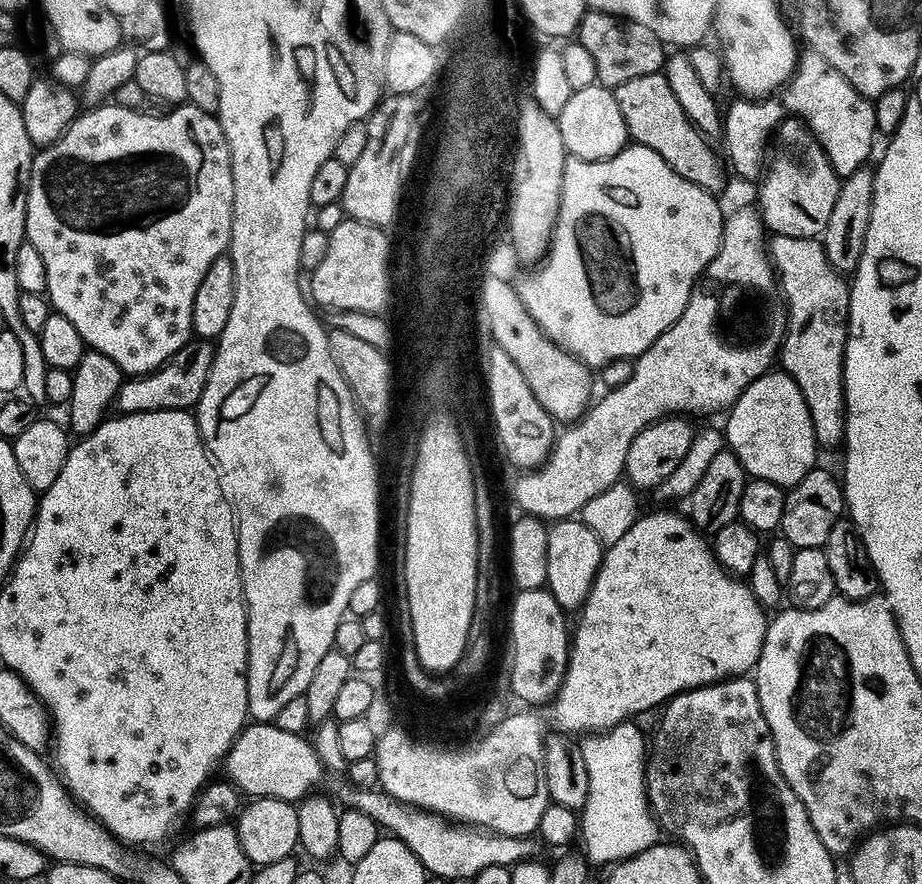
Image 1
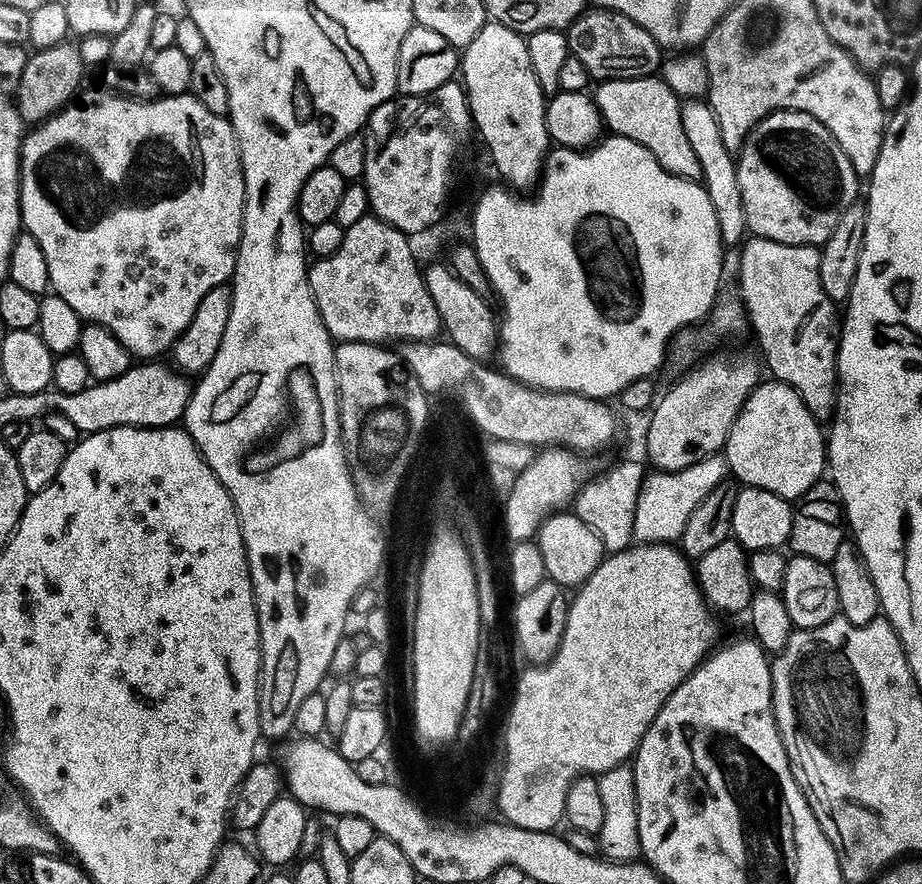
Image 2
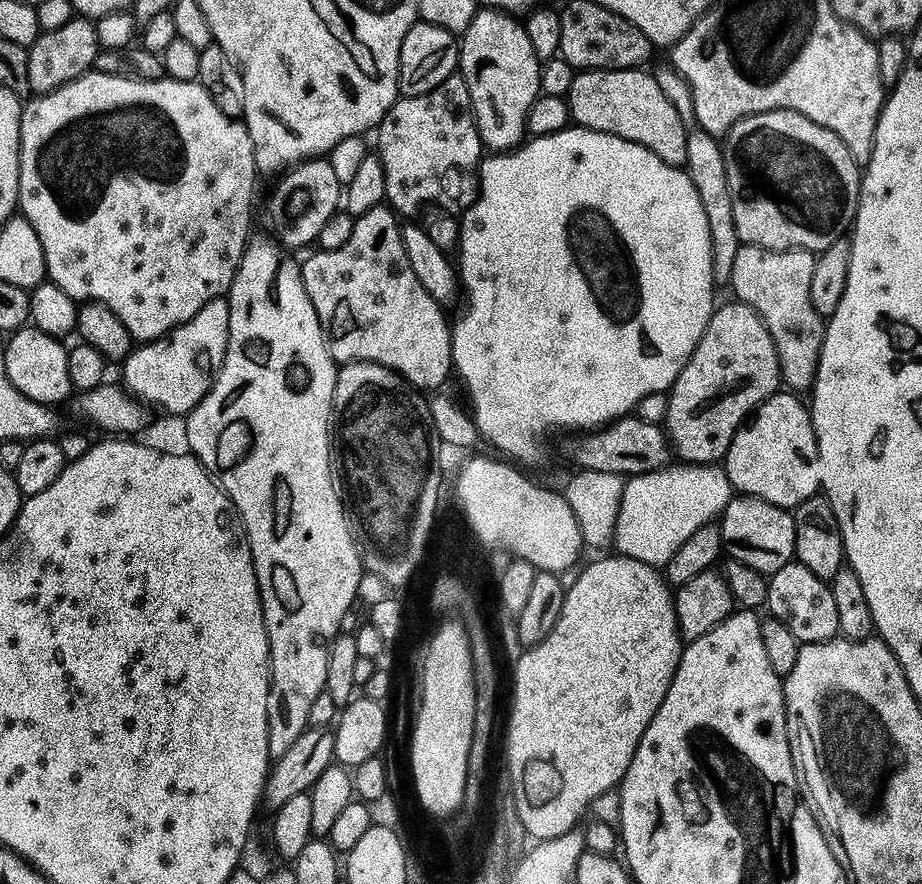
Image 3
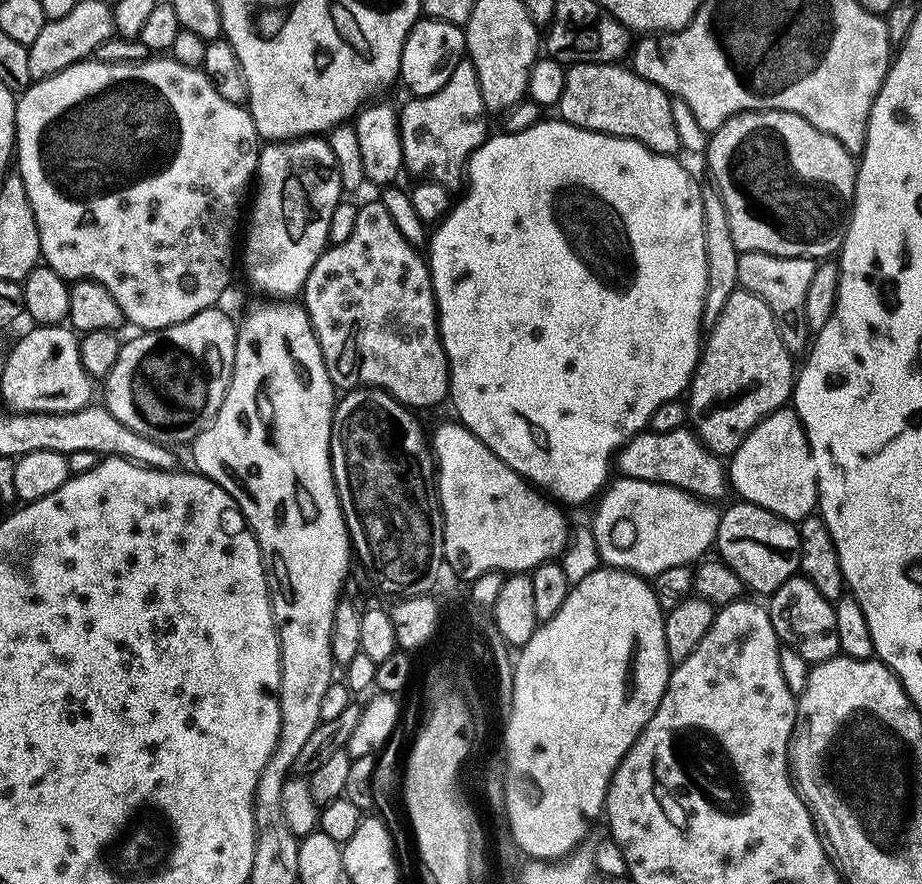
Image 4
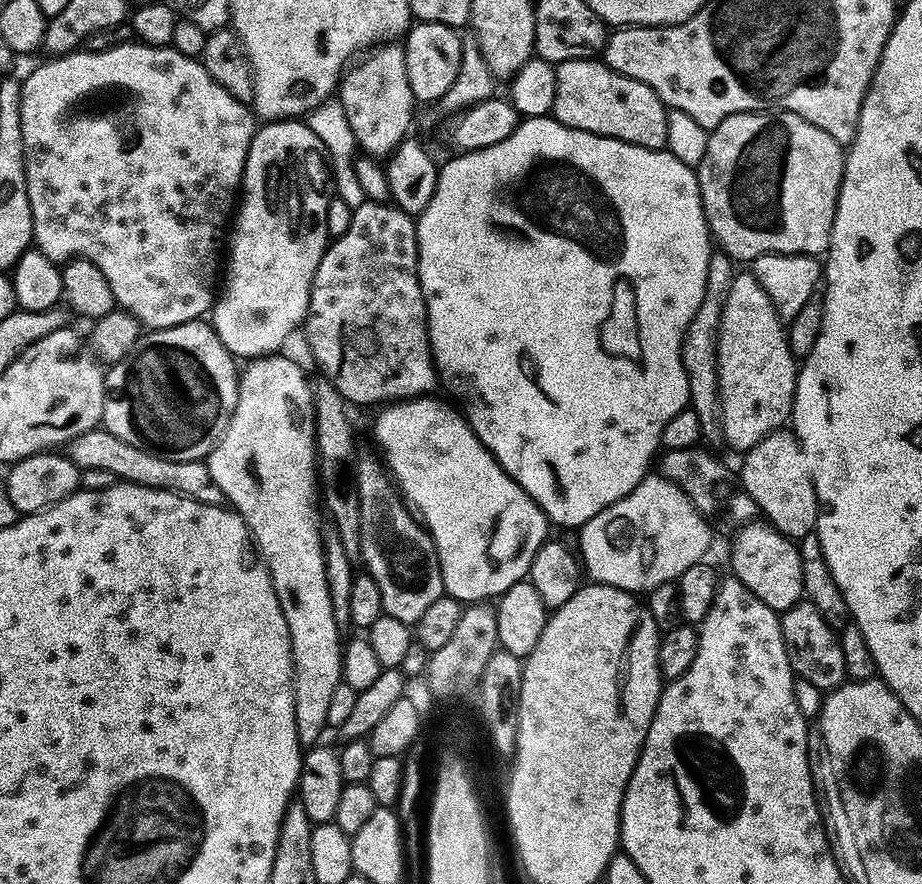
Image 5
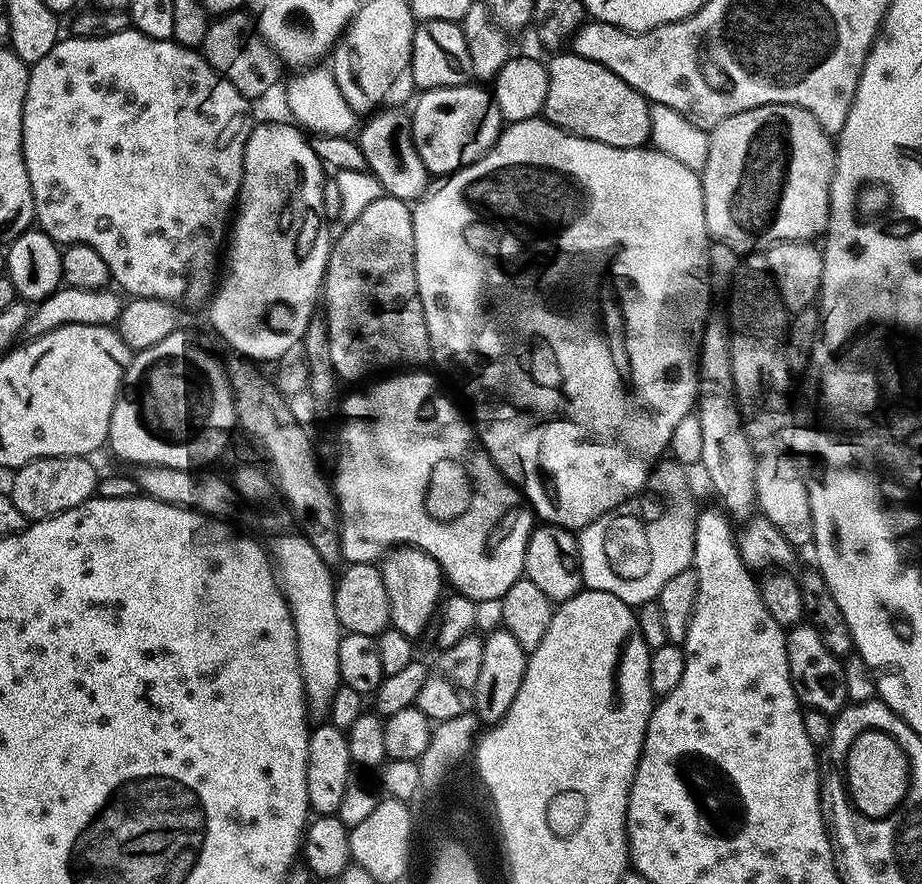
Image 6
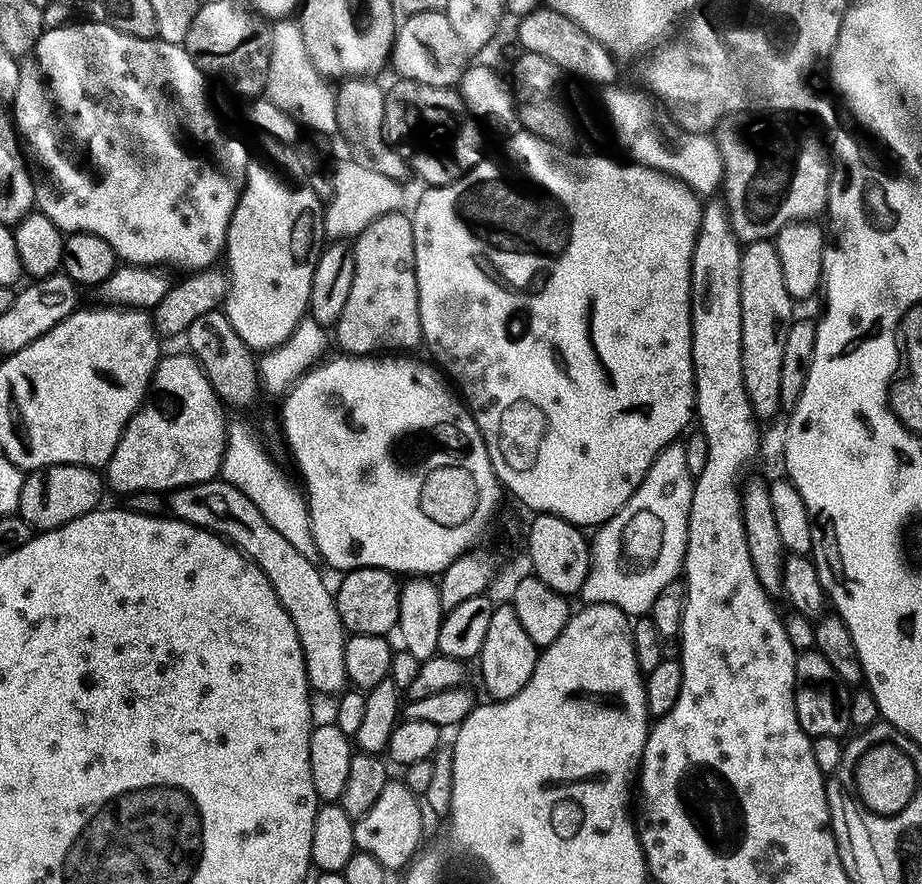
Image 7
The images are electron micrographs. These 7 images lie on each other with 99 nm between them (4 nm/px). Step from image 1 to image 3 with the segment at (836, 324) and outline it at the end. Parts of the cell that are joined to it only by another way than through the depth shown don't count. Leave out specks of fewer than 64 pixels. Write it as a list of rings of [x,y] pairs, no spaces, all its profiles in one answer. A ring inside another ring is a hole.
[[[741,244],[738,254],[734,254],[734,270],[730,281],[730,289],[736,295],[733,297],[741,304],[750,305],[762,318],[766,330],[770,330],[770,338],[778,354],[783,387],[796,394],[807,393],[815,382],[824,341],[825,317],[820,316],[818,310],[814,310],[814,302],[810,302],[810,278],[815,265],[816,256],[811,252],[767,252],[765,248]]]

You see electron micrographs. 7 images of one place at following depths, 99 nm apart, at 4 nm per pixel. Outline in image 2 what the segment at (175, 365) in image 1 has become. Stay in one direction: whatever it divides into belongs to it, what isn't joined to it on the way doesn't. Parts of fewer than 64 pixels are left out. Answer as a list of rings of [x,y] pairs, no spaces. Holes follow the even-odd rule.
[[[164,362],[133,363],[132,367],[126,370],[126,374],[93,382],[86,390],[78,390],[78,394],[62,394],[55,390],[34,394],[12,392],[8,400],[8,420],[12,424],[20,424],[23,420],[36,420],[47,412],[57,412],[58,415],[64,416],[66,423],[73,424],[80,434],[122,426],[171,428],[183,421],[194,384],[185,373],[167,363],[160,363]]]

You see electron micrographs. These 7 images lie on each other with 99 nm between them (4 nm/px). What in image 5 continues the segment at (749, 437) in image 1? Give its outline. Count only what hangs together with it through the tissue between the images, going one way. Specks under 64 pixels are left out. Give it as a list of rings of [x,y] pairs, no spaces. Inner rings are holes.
[[[783,432],[769,433],[755,447],[747,449],[744,460],[744,469],[740,476],[744,479],[744,488],[748,496],[769,516],[770,524],[780,533],[787,537],[799,538],[807,532],[813,531],[818,515],[818,501],[816,499],[816,487],[812,485],[812,477],[808,470],[808,458],[802,454],[799,441],[791,434]]]

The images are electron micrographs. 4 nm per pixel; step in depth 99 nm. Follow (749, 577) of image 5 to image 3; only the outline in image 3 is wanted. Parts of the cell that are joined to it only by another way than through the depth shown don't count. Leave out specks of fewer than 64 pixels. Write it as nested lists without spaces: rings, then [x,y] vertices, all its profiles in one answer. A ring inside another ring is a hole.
[[[735,495],[720,516],[722,543],[725,553],[733,560],[752,566],[764,575],[771,575],[791,563],[796,551],[795,515],[777,504],[756,496]]]

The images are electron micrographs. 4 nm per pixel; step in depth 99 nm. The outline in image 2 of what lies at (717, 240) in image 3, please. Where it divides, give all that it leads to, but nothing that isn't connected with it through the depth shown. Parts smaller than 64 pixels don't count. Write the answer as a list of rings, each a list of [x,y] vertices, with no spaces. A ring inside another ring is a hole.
[[[707,99],[684,100],[680,106],[682,114],[682,131],[690,141],[690,147],[698,157],[700,167],[700,180],[703,183],[706,194],[710,196],[710,202],[714,206],[714,218],[718,218],[718,230],[720,231],[721,245],[739,245],[745,239],[746,229],[744,227],[744,211],[742,210],[741,191],[738,190],[738,176],[736,174],[736,156],[730,150],[726,150],[726,142],[722,142],[722,130],[718,128],[718,118],[714,118],[714,110],[708,104]]]

